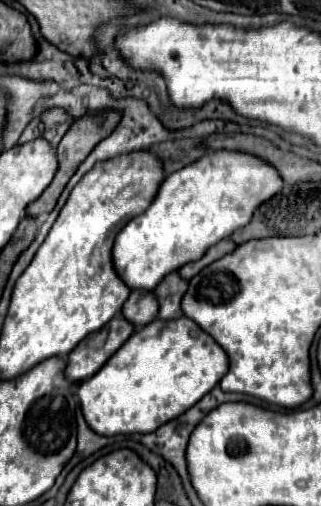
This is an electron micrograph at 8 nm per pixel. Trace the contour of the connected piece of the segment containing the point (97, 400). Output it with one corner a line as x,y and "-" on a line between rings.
187,317
173,319
173,321
159,321
159,319
155,319
155,321
151,321
149,325
137,329
137,331
123,343
123,347
119,349
119,353
115,353
115,357
111,357
111,361
107,361
107,365
103,365
103,369
99,369
99,373
95,373
95,377
89,377
87,381
83,381
83,383
77,387
77,397
79,397
81,413
83,413
85,421
87,421
87,425
89,425
95,433
99,433
99,435
103,435
103,437
133,435
133,433
151,433
151,431
155,431
159,425
163,425
163,423
179,417
179,413
185,413
185,411
187,411
191,405
195,405
203,395
207,395
207,393
221,381
221,377
227,373
227,369
229,369
229,357
227,357
227,353
225,353
197,323
193,323
193,321
187,319

